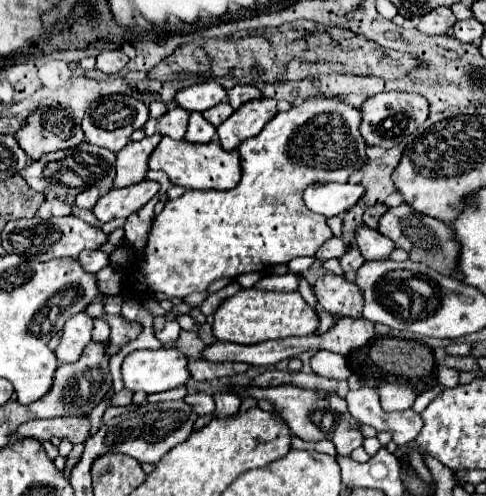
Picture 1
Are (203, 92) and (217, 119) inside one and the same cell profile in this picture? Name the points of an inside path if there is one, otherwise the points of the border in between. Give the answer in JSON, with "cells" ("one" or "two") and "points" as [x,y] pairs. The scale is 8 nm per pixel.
{"cells":"two","points":[[202,113],[212,109],[212,107],[215,107],[222,101],[227,101]]}

